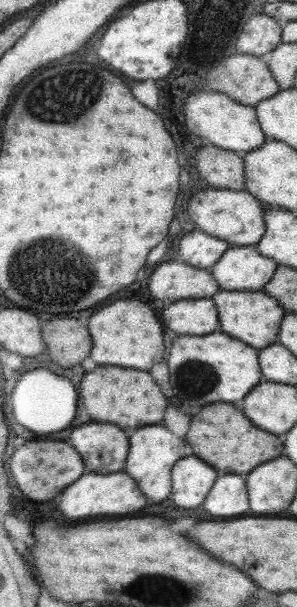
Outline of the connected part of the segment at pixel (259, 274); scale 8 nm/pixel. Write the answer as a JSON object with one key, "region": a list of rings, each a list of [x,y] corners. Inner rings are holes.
{"region":[[[233,245],[229,246],[208,270],[216,280],[218,290],[257,291],[272,278],[277,265],[272,258],[258,254],[254,246]]]}

